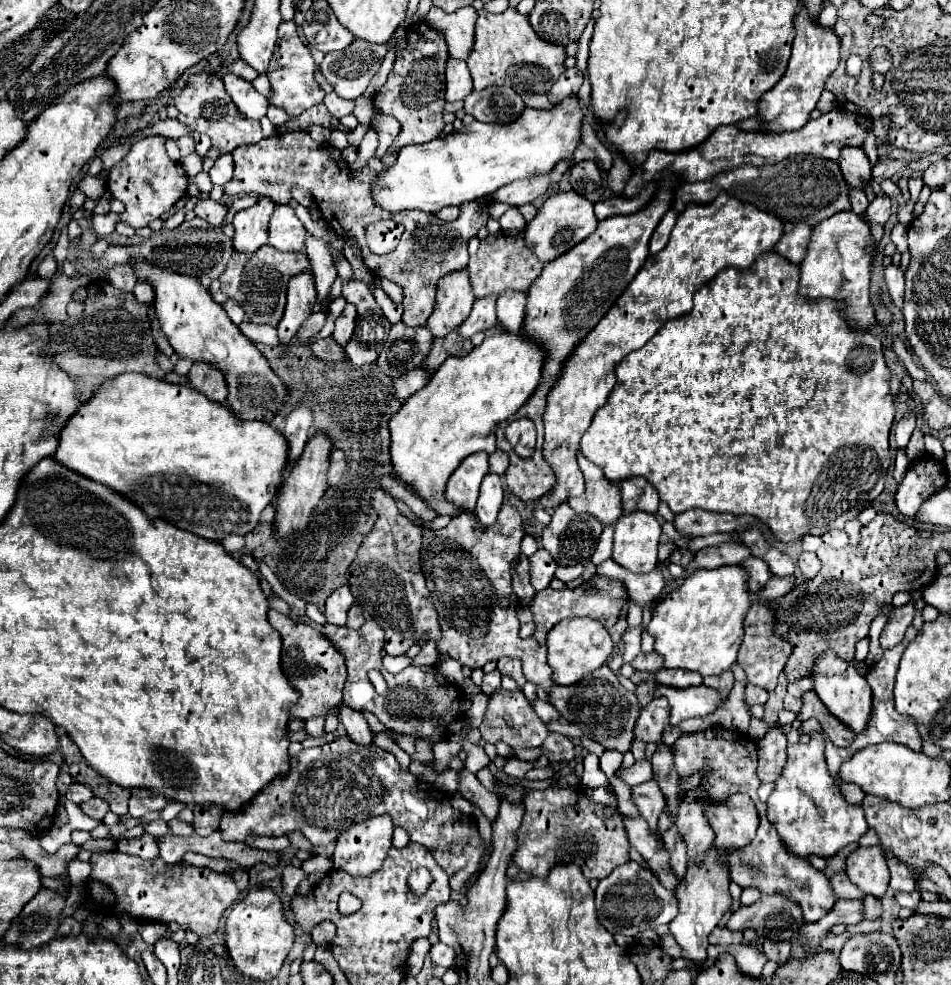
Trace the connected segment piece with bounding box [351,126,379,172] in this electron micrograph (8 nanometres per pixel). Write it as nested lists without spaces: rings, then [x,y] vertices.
[[[371,126],[371,128],[369,128],[369,132],[367,132],[367,134],[363,136],[363,140],[361,140],[361,146],[359,146],[359,154],[357,154],[355,164],[351,164],[351,170],[353,170],[353,172],[359,172],[359,170],[367,164],[367,160],[375,156],[377,140],[379,140],[379,136],[377,136],[375,128]]]

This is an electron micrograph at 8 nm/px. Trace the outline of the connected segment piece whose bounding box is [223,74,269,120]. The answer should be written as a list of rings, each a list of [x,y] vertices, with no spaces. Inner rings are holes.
[[[227,74],[223,78],[225,82],[225,90],[231,96],[233,104],[237,106],[237,110],[241,112],[241,116],[251,118],[251,120],[261,120],[267,114],[269,102],[265,96],[261,96],[247,80]]]

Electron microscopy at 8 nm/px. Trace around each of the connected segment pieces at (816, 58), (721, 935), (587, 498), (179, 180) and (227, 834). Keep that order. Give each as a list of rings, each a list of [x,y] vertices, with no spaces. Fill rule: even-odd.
[[[803,6],[795,14],[793,24],[797,34],[793,40],[793,52],[787,72],[779,80],[779,84],[761,98],[761,106],[759,106],[759,118],[765,122],[765,128],[771,134],[785,130],[799,130],[801,126],[805,126],[805,122],[809,120],[809,112],[815,108],[823,92],[825,80],[833,74],[833,70],[839,64],[841,42],[831,28],[825,28],[817,20],[813,20]]]
[[[715,928],[709,936],[711,944],[741,944],[743,934],[741,932],[729,932],[727,928]]]
[[[577,454],[579,468],[585,476],[585,492],[581,496],[569,498],[567,504],[577,512],[577,514],[591,514],[597,520],[601,520],[603,526],[615,524],[617,518],[623,516],[623,506],[621,506],[621,492],[619,486],[609,482],[603,476],[603,470],[589,462],[583,454]]]
[[[149,136],[135,142],[129,154],[111,168],[107,176],[107,190],[113,198],[121,200],[125,206],[123,214],[99,214],[93,216],[93,230],[99,236],[107,236],[115,230],[117,222],[127,222],[133,228],[145,228],[151,220],[159,218],[163,212],[169,212],[179,198],[185,196],[189,178],[181,164],[173,162],[165,152],[165,140],[161,136]]]
[[[337,738],[331,744],[303,750],[301,756],[291,758],[291,770],[283,776],[271,782],[241,814],[225,812],[221,818],[221,838],[225,842],[245,842],[247,836],[269,836],[269,838],[279,838],[289,832],[301,832],[307,840],[311,840],[313,846],[329,846],[333,844],[339,834],[349,828],[355,822],[363,822],[371,816],[379,814],[389,814],[393,818],[395,826],[401,826],[407,830],[409,838],[421,846],[425,846],[439,866],[447,872],[449,876],[449,886],[455,892],[463,890],[463,884],[469,876],[473,876],[479,870],[481,856],[487,852],[477,824],[473,816],[467,816],[459,810],[455,810],[449,804],[449,794],[437,790],[433,784],[427,784],[423,780],[417,780],[413,774],[403,772],[391,752],[385,752],[375,746],[357,746],[355,742],[349,742],[349,738]],[[345,750],[365,750],[365,758],[351,758],[353,764],[349,764],[349,754]]]

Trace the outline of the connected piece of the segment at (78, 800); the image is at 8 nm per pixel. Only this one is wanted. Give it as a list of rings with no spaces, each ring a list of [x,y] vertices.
[[[73,782],[73,784],[69,786],[69,790],[67,790],[65,798],[69,798],[69,800],[71,800],[71,802],[75,802],[75,804],[83,804],[83,802],[87,802],[89,798],[93,798],[93,792],[91,792],[87,786]]]

